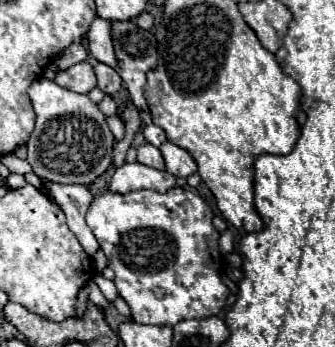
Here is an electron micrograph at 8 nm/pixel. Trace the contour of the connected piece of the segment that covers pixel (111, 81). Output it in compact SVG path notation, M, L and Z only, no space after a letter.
M97 63L95 65L95 75L97 75L97 81L99 81L97 87L101 91L105 91L107 95L117 95L119 93L123 79L119 77L119 73L113 67L103 65L103 63Z

